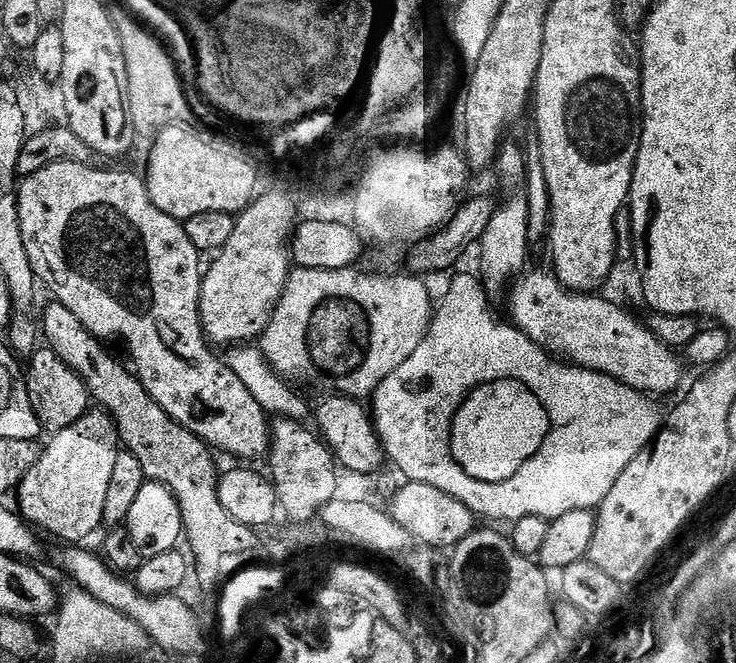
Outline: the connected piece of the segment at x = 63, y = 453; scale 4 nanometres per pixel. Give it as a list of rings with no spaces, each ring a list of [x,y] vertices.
[[[89,410],[51,439],[48,445],[43,445],[37,461],[20,482],[18,512],[28,524],[76,546],[87,536],[94,535],[104,524],[106,494],[114,462],[122,451],[120,436],[107,412]]]

